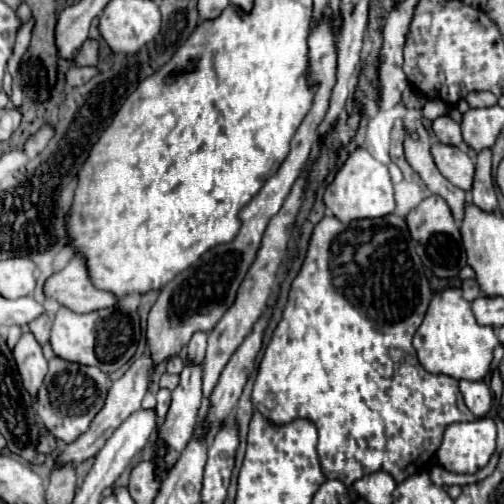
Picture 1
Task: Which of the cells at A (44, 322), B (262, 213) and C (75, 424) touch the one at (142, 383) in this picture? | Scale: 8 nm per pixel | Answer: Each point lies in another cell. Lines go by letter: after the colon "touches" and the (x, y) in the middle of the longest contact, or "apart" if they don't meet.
A: apart
B: touches (151, 359)
C: touches (93, 419)

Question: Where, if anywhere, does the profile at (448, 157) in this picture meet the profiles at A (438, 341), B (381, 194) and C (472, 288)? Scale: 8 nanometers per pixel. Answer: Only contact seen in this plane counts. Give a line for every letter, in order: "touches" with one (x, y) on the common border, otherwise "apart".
A: apart
B: apart
C: apart

